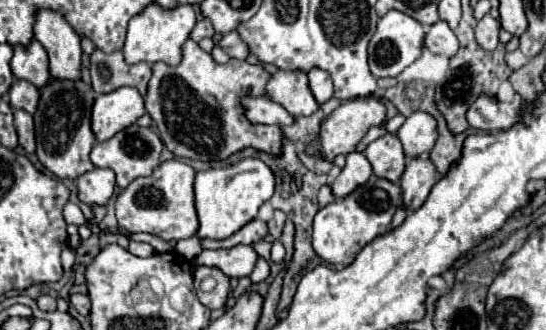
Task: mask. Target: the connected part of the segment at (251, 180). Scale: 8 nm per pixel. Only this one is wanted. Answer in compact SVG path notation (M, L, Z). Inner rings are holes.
M248 157L237 164L223 169L207 169L197 171L195 177L195 207L199 215L199 231L201 239L227 239L251 219L257 217L259 207L273 195L275 191L275 175L259 158Z

